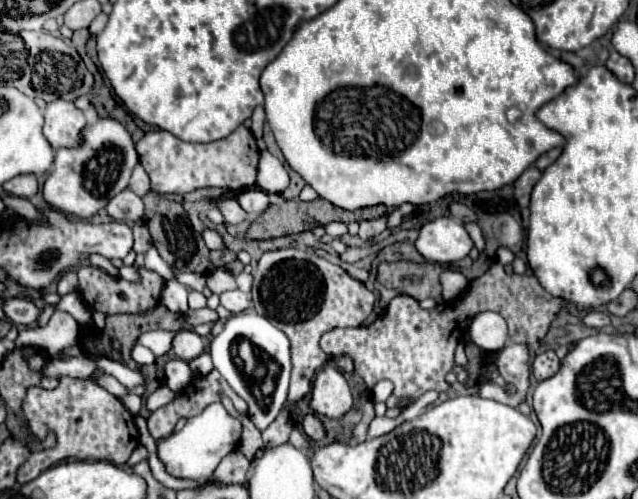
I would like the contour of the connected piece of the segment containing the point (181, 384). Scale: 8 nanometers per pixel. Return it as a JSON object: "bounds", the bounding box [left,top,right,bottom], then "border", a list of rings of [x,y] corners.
{"bounds":[166,360,192,392],"border":[[[170,360],[166,364],[166,384],[172,392],[182,392],[192,382],[192,370],[184,360]]]}

